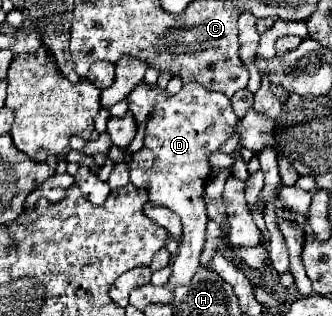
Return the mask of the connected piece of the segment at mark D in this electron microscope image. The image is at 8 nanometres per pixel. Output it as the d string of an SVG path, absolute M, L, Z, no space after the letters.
M144 82L128 96L130 112L136 122L146 122L144 148L132 154L130 182L136 188L144 188L148 198L172 208L182 218L182 240L178 254L172 258L172 276L168 280L170 290L184 286L192 280L200 266L200 252L204 246L204 232L208 224L206 204L202 200L204 186L210 178L208 154L216 152L236 130L238 118L232 112L230 98L220 92L200 88L200 84L184 84L176 96L168 96L158 86L148 88Z

